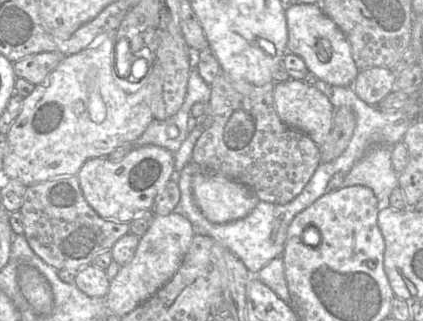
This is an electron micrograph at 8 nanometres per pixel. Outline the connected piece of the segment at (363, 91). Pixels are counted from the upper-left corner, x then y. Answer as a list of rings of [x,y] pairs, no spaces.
[[[371,67],[358,72],[352,88],[362,101],[376,106],[394,89],[396,78],[392,69]]]

